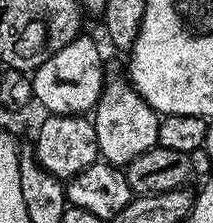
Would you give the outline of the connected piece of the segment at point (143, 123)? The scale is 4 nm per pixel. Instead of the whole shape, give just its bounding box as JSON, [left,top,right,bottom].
[91,77,161,168]

